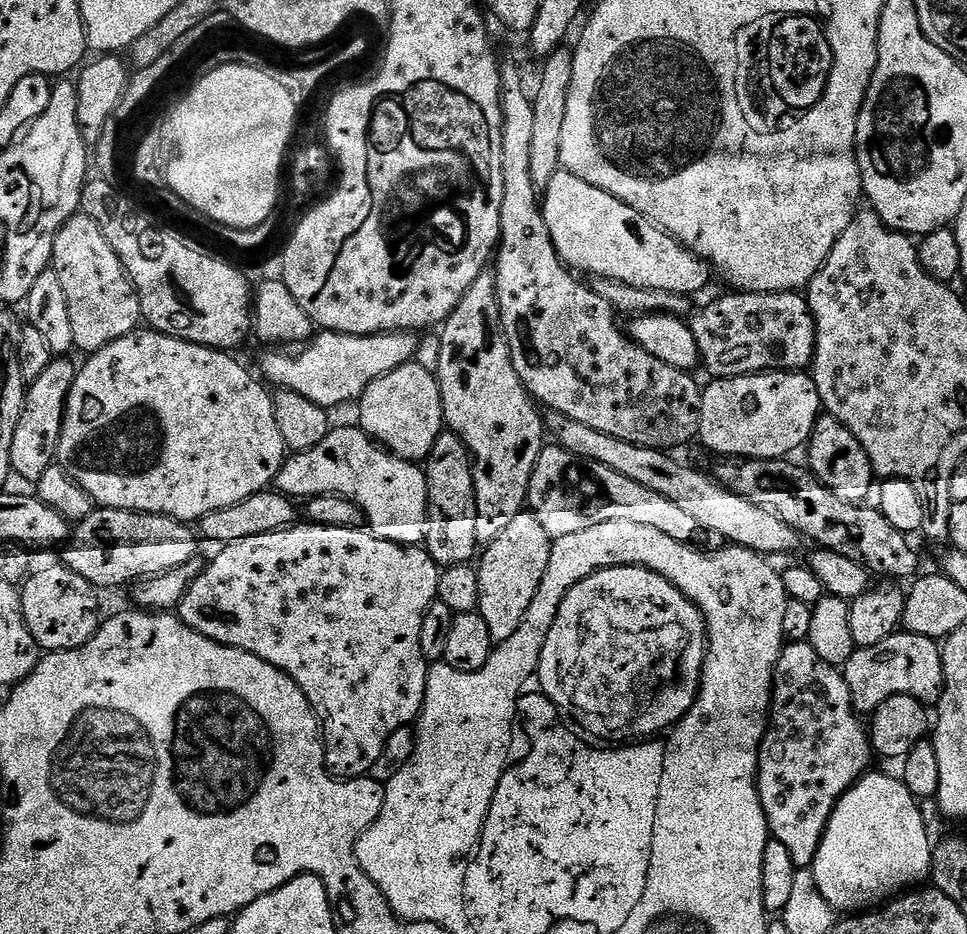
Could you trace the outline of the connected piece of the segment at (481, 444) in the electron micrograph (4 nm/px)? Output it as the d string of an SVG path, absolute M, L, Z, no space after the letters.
M482 271L478 278L474 278L462 302L458 302L456 309L444 321L442 331L444 333L440 336L440 357L436 360L434 375L440 381L444 423L464 439L464 444L472 457L476 533L480 545L487 546L494 538L498 538L498 534L502 534L502 530L506 530L506 526L510 526L510 522L514 522L514 518L518 518L520 512L525 511L530 478L534 474L534 466L538 462L540 451L546 447L543 416L545 413L520 380L518 370L512 361L508 340L504 336L504 327L500 325L496 277L491 271Z

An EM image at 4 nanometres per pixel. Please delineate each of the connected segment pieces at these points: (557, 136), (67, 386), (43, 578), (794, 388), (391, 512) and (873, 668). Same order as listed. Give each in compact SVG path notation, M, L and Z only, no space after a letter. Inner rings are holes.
M561 46L543 61L540 85L534 88L534 135L530 138L530 178L534 178L537 193L542 194L550 186L550 178L561 171L562 126L566 119L566 98L570 98L570 82L574 78L573 49Z
M58 356L34 383L27 385L22 418L14 430L14 446L10 446L10 462L17 477L20 475L29 482L40 480L57 459L56 447L60 441L66 402L77 371L77 361L72 361L68 356Z
M56 562L49 568L42 569L41 572L33 571L28 579L23 581L19 594L20 605L24 610L24 621L41 649L48 652L65 652L71 648L80 648L86 642L90 642L93 634L100 629L102 623L102 615L100 616L101 593L96 585L92 584L85 576L78 574L72 568L65 568L63 563Z
M807 371L798 372L755 372L749 376L726 376L716 378L711 381L712 385L703 389L704 397L702 398L702 410L700 411L700 435L699 443L704 443L712 452L717 452L720 458L743 458L745 460L783 460L791 457L791 452L796 452L805 447L808 441L812 439L812 432L816 429L816 421L822 415L822 405L818 386L812 380Z
M333 427L328 436L322 438L322 442L318 442L318 446L305 452L292 452L280 467L274 484L289 498L345 496L360 507L370 524L372 520L371 531L383 540L393 540L395 544L405 546L420 546L425 543L428 534L428 477L425 469L419 463L392 455L359 427Z
M897 630L869 648L857 648L842 671L850 686L852 707L860 714L871 714L882 702L895 696L913 696L925 706L939 701L944 689L944 653L935 640L913 632Z

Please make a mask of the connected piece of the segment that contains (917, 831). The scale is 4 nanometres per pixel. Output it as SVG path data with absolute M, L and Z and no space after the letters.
M876 771L861 776L838 802L812 863L811 871L817 890L826 903L840 914L860 914L875 909L905 890L923 885L932 870L934 840L928 837L924 816L916 805L919 804L917 797L904 785L903 779L896 777L895 780L892 776L883 776Z

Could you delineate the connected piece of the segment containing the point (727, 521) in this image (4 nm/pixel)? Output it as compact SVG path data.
M573 420L561 423L559 447L570 454L580 456L584 460L602 462L610 466L610 470L618 470L618 474L626 474L626 478L634 478L634 482L642 482L650 490L670 498L682 510L686 510L702 526L711 532L722 534L729 545L741 548L752 548L769 558L777 558L783 552L792 552L802 543L802 537L778 514L769 508L755 504L736 492L724 487L715 475L699 472L696 468L687 468L675 460L675 455L659 448L647 448L630 442L622 442L610 434L602 434L590 426L582 426L582 422Z

